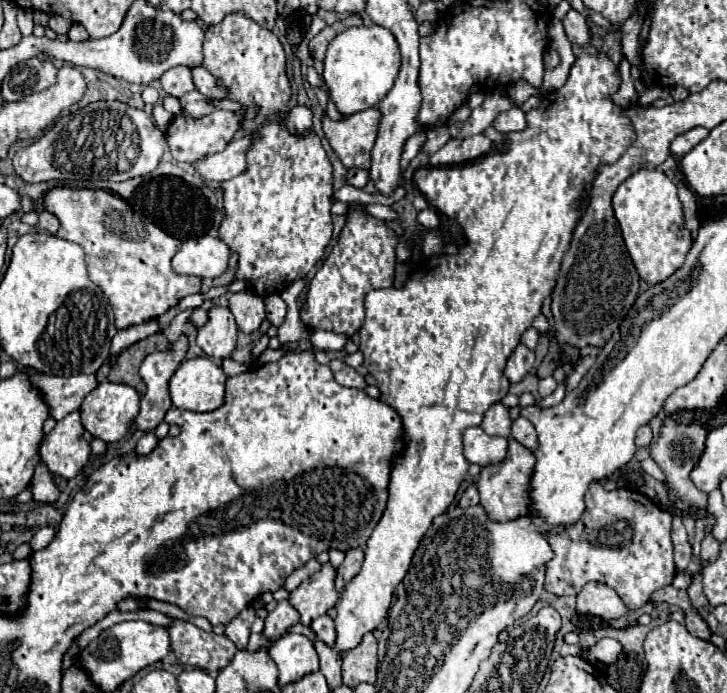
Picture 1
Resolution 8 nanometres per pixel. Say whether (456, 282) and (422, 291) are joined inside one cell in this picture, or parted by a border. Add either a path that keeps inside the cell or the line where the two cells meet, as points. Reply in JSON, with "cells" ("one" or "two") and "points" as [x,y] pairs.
{"cells":"one","points":[[423,296]]}

